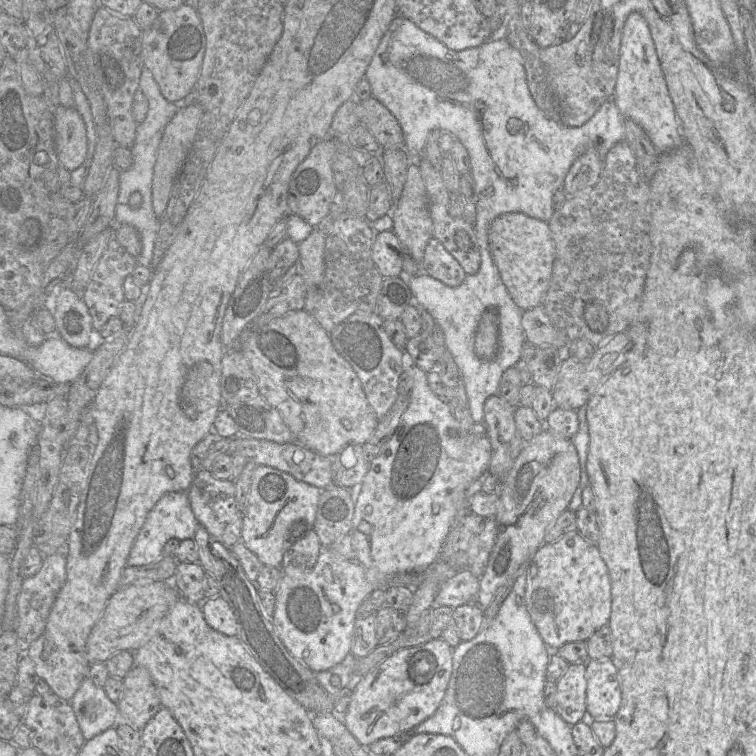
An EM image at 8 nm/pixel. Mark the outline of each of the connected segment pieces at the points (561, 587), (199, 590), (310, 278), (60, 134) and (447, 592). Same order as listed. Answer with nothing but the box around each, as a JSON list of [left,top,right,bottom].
[[524,532,611,650],[171,562,206,605],[297,228,326,290],[55,105,87,171],[432,571,479,609]]

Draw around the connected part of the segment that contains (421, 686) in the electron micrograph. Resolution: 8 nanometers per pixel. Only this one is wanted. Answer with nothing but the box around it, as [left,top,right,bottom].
[342,638,452,746]

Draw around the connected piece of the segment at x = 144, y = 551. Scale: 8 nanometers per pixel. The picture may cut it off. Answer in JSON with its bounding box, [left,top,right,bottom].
[127,491,199,566]

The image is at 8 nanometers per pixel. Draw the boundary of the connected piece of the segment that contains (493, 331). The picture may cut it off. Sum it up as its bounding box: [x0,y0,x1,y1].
[474,307,499,361]

